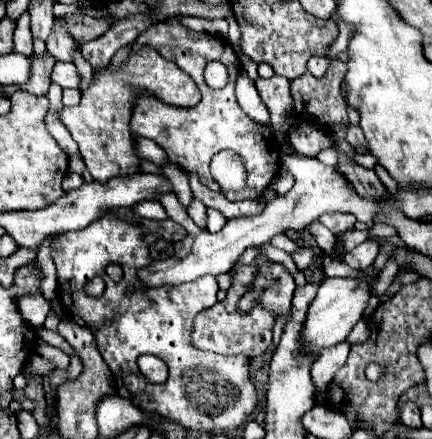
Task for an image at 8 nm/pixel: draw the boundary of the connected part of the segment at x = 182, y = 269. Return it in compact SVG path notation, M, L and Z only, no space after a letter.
M284 156L282 158L282 168L290 170L296 178L296 184L292 186L292 190L284 196L274 198L272 202L266 204L264 212L258 216L240 216L240 218L232 218L226 222L226 226L216 232L210 234L206 230L200 230L190 216L186 214L186 208L178 202L176 194L170 192L170 196L164 196L160 200L160 204L164 206L166 214L178 222L180 226L186 228L188 235L191 235L193 245L190 254L186 258L166 258L166 260L156 260L152 264L148 264L146 268L138 270L138 286L140 288L160 288L160 286L178 286L184 282L194 282L196 278L204 276L204 274L212 274L212 276L220 276L228 270L232 270L232 266L236 264L236 260L240 258L240 254L250 248L250 246L260 246L270 242L276 234L286 234L288 230L294 232L304 232L304 228L320 218L320 214L324 212L346 212L346 214L354 214L358 222L372 222L374 216L378 216L378 212L382 212L382 204L378 204L376 200L366 200L362 196L356 194L354 188L350 188L346 176L342 176L336 168L324 166L320 160L316 158L302 158L302 156Z

